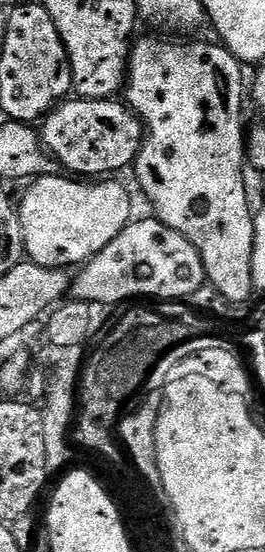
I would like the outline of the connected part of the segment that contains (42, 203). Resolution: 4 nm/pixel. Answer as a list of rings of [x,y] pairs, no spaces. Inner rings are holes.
[[[47,174],[29,183],[22,206],[17,207],[22,225],[22,245],[29,261],[53,270],[81,267],[99,254],[130,225],[130,194],[118,180],[75,180]]]

